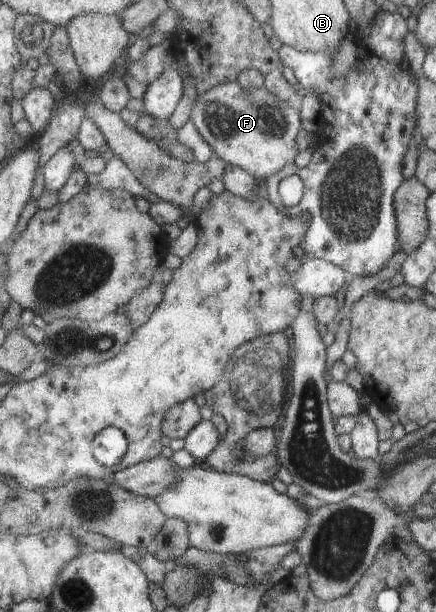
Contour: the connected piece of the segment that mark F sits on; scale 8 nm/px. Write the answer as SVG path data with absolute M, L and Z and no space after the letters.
M237 81L225 83L197 96L190 111L190 119L207 144L214 150L215 156L226 163L238 166L252 174L256 180L267 180L278 173L286 164L293 163L299 153L296 138L301 130L299 112L286 102L267 92L265 87L242 89Z

